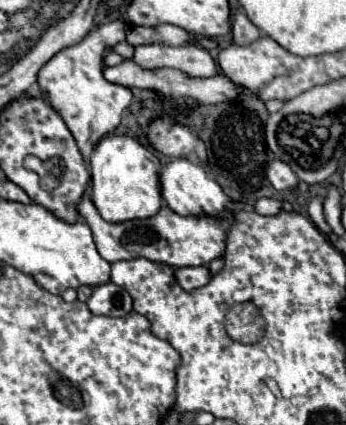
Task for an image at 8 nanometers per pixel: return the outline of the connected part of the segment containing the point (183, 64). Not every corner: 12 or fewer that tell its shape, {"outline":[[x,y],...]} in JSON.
{"outline":[[139,45],[131,57],[145,69],[173,67],[193,77],[217,73],[199,45]]}

